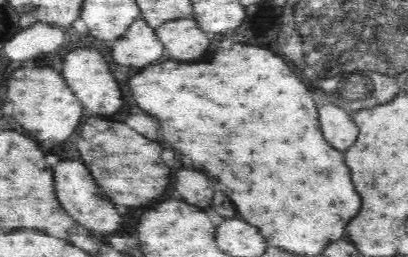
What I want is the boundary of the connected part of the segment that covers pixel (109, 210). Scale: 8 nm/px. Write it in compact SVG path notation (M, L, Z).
M62 160L54 168L54 182L56 182L56 196L58 196L60 204L78 224L82 224L88 230L102 232L102 236L116 234L122 228L124 220L122 220L120 212L114 208L114 204L110 204L110 200L104 196L104 192L100 192L98 184L92 180L92 176L90 176L88 168L84 168L84 164L80 164L76 160Z

